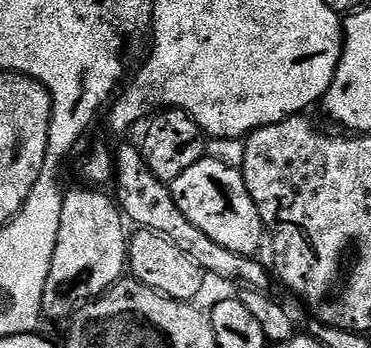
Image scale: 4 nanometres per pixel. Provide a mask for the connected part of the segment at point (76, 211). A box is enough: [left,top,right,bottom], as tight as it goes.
[44,186,130,320]

